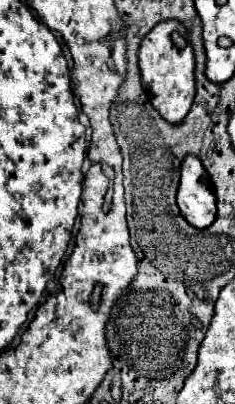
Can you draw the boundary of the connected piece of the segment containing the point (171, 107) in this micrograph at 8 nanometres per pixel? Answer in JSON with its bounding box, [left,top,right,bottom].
[139,20,195,124]

